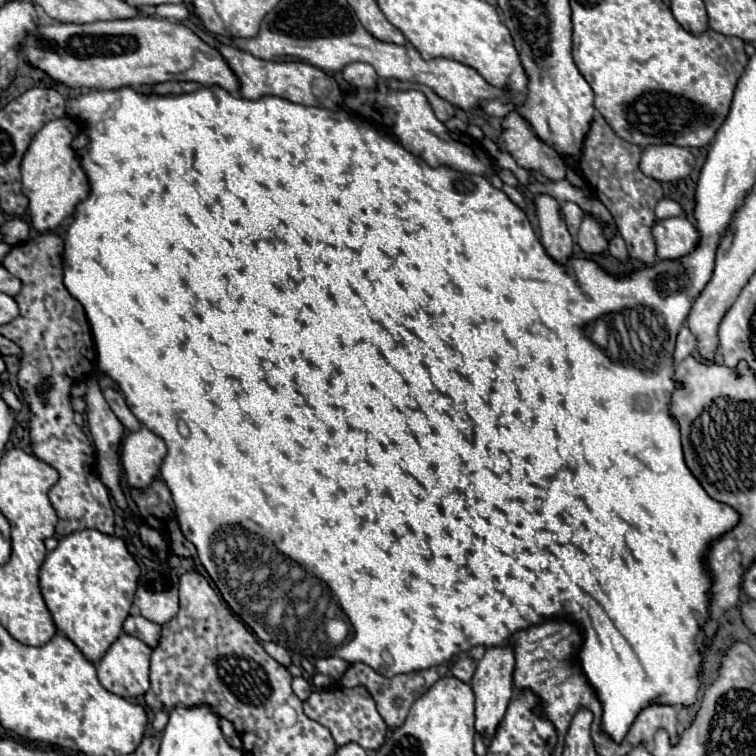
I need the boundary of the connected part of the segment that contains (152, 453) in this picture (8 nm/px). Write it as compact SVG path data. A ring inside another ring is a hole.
M142 427L140 431L126 435L122 441L122 465L128 485L138 489L150 485L150 481L158 475L164 455L166 443L150 429Z

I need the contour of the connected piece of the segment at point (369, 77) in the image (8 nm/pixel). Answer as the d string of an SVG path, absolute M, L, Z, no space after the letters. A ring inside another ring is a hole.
M350 63L350 65L344 67L342 75L354 87L376 89L376 83L378 83L378 75L368 63Z

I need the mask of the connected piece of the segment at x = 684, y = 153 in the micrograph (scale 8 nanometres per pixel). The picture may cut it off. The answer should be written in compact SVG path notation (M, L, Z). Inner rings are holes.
M650 145L642 153L642 173L658 181L678 181L694 169L694 157L688 149L676 145Z

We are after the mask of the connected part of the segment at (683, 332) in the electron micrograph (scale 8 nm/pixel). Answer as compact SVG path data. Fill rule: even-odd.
M684 325L678 333L678 341L676 341L676 351L674 351L674 359L682 361L684 355L694 353L696 349L696 337L692 335L692 331L688 329L688 325Z

